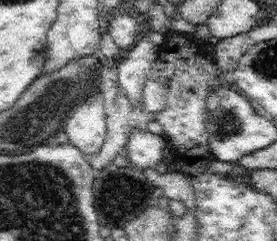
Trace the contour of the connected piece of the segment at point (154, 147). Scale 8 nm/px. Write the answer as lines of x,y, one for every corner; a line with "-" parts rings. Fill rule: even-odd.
136,130
127,141
125,155
135,168
141,170
145,168
156,169
160,161
164,159
163,148
166,145
162,135

